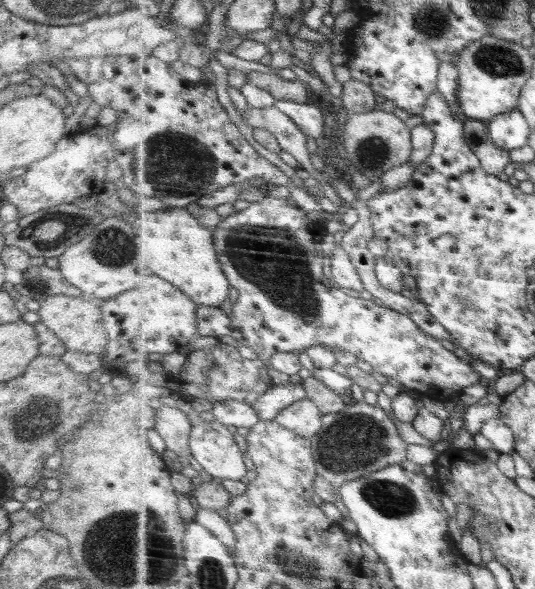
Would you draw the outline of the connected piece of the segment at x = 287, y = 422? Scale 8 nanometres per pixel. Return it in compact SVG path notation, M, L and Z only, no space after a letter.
M307 397L284 409L276 420L302 437L312 439L322 432L323 415L320 407Z

